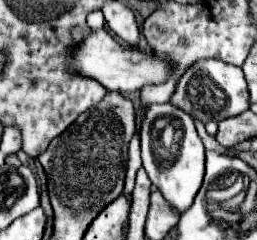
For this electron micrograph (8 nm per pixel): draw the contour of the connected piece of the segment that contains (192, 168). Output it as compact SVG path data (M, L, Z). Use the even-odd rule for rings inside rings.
M154 104L154 108L150 108L150 112L146 112L146 118L142 122L142 130L140 130L140 136L142 136L142 162L144 162L144 170L148 172L152 184L156 184L158 190L162 190L164 198L178 210L178 212L184 212L186 208L190 208L194 196L198 194L198 188L202 186L202 178L204 178L204 144L196 132L196 126L194 126L194 120L190 114L174 108L172 104ZM160 116L176 116L178 120L182 120L182 126L184 126L184 136L182 136L182 142L180 142L180 152L178 152L178 158L168 164L168 166L162 166L156 162L154 158L154 152L152 152L152 124L156 118Z

